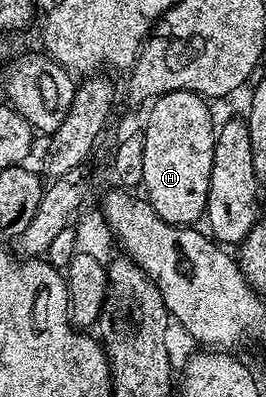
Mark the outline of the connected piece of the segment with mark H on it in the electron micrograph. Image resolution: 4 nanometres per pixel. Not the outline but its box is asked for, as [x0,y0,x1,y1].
[141,90,216,227]

